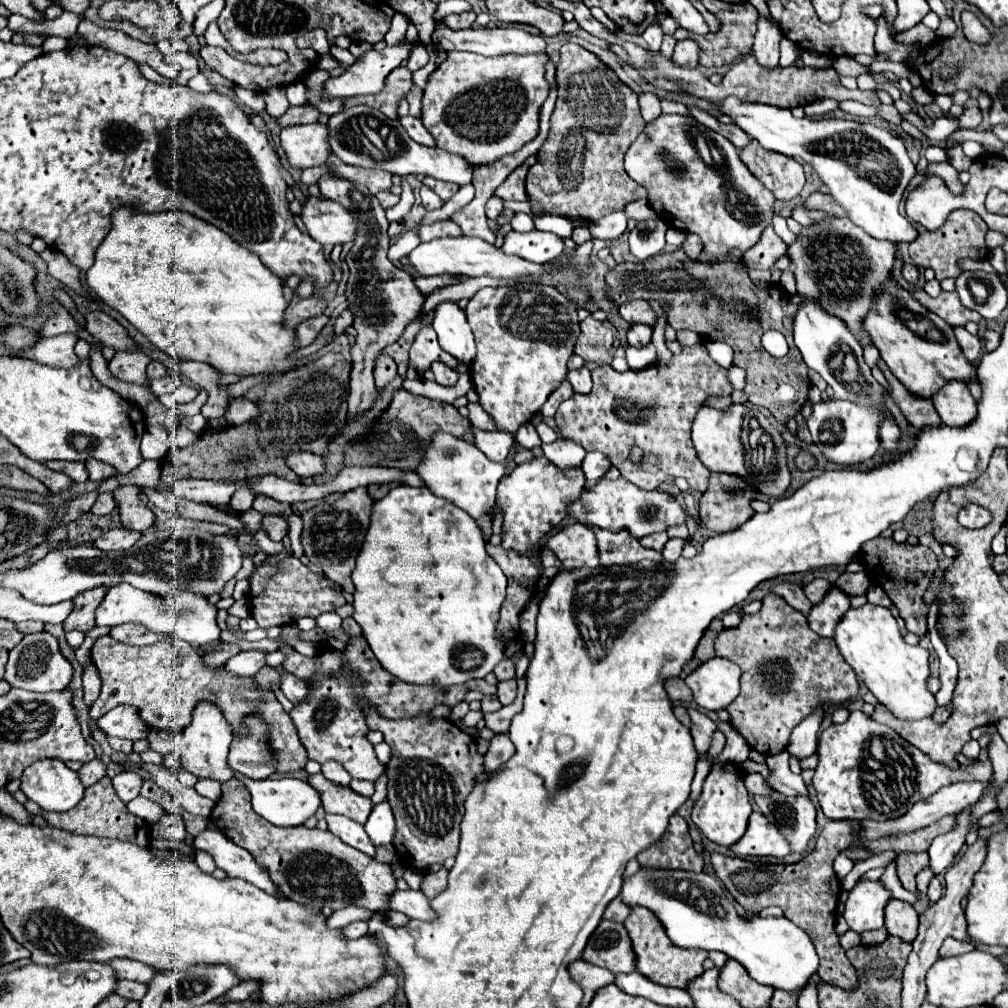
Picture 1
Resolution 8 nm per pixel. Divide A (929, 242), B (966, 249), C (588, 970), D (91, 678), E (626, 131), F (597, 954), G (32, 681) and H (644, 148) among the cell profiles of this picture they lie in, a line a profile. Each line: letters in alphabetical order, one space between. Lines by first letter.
A B
C
D
E
F
G
H

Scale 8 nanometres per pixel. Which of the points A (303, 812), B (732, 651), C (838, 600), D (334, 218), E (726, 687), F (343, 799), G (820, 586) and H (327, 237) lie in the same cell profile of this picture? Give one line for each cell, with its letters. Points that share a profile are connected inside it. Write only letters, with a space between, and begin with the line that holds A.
A
B
C
D H
E
F
G

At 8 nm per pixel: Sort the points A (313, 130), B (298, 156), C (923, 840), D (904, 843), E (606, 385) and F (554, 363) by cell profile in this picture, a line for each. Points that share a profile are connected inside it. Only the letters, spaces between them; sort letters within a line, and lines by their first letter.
A B
C D
E
F

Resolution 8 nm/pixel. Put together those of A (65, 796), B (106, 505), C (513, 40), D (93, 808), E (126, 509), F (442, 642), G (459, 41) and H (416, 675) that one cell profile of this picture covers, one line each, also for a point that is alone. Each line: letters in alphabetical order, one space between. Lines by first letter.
A
B
C G
D
E
F H

